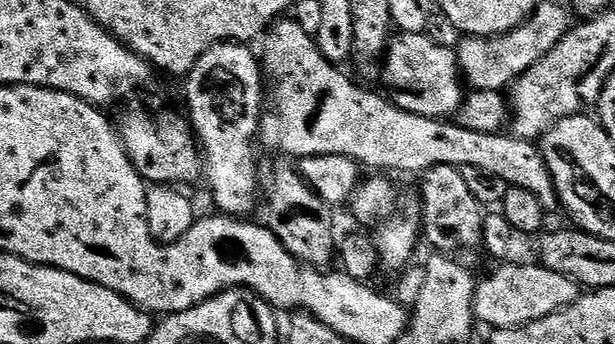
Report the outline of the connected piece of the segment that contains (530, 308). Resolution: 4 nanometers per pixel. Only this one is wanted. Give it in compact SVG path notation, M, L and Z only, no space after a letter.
M512 264L501 265L494 274L477 283L473 296L475 317L490 325L490 328L517 328L530 321L552 316L576 303L582 295L579 284L565 274L552 271L544 265Z

